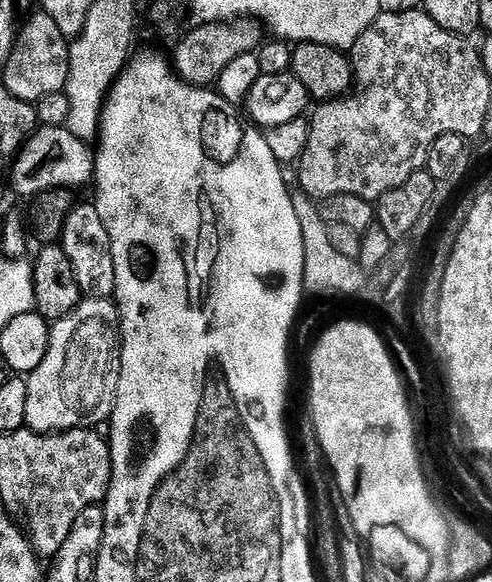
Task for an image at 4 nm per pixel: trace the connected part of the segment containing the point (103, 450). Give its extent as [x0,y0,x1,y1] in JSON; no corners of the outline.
[27,428,113,558]

